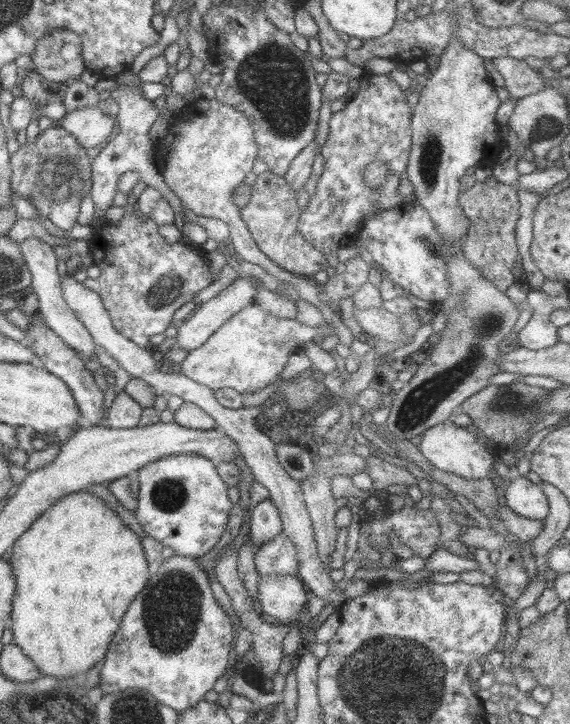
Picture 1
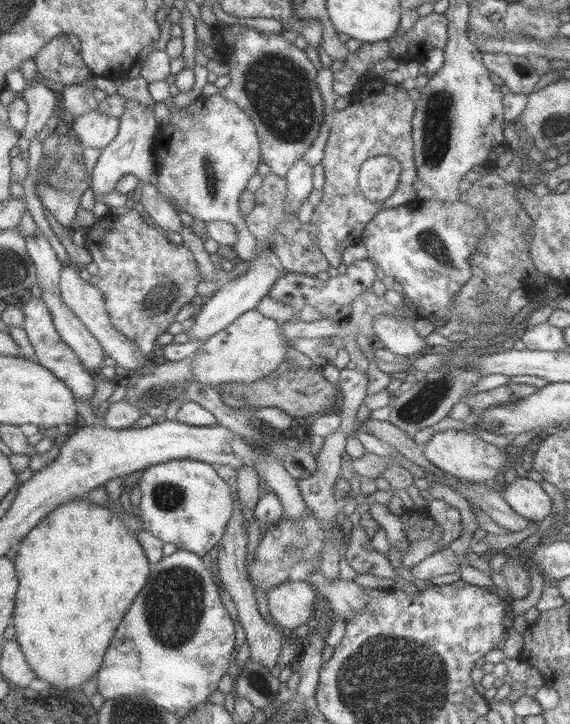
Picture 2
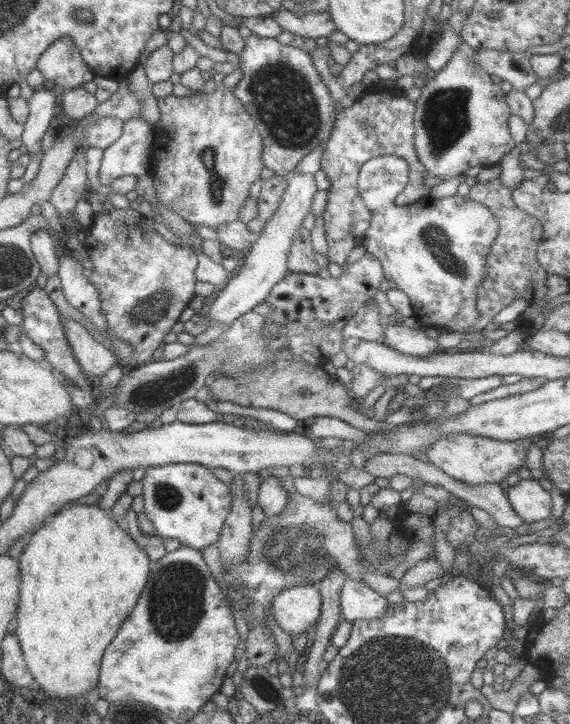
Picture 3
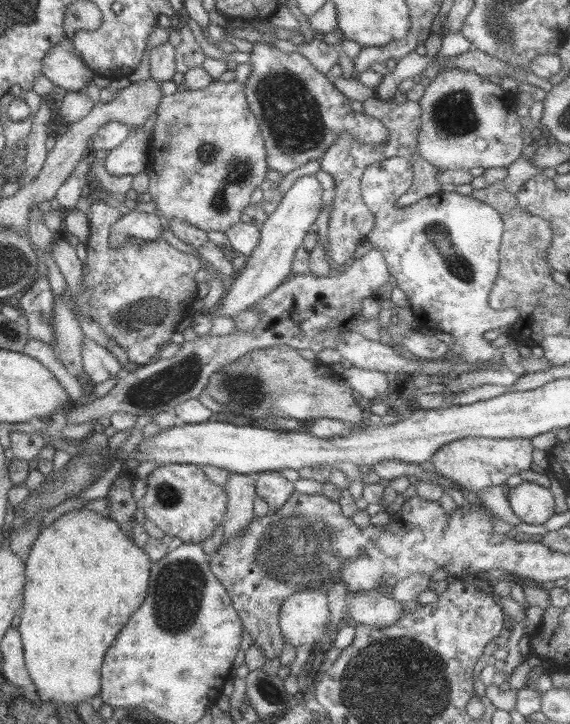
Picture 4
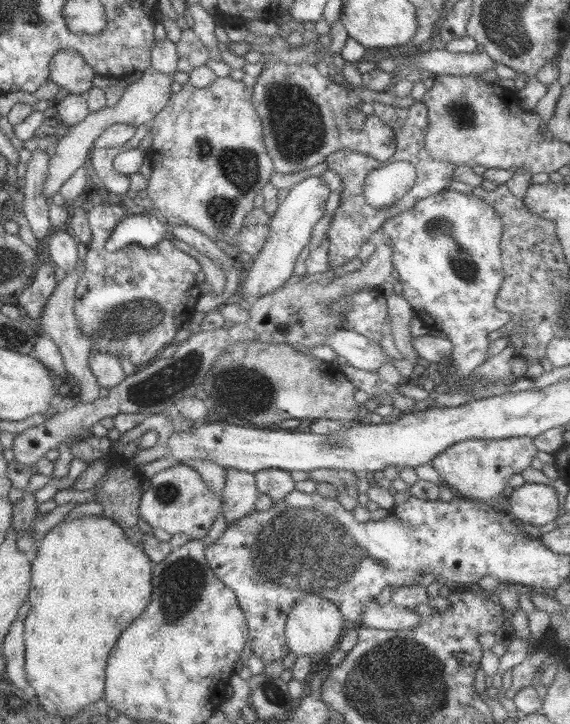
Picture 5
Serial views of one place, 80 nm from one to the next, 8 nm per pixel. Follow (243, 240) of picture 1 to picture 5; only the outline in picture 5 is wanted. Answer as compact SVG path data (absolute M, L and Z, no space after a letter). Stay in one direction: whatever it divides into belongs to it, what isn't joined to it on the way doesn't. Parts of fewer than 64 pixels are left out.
M216 77L208 86L200 88L190 86L187 82L181 85L179 92L175 92L175 94L169 96L167 105L149 121L151 122L150 134L152 135L149 150L153 152L153 156L150 159L152 173L149 179L146 180L146 187L144 188L146 202L157 208L165 216L165 220L167 220L167 224L170 226L188 226L189 228L194 228L197 232L200 232L213 241L223 240L223 237L231 239L237 237L237 233L242 227L244 216L253 208L255 194L260 192L260 188L269 182L269 177L274 174L271 159L264 147L262 122L257 112L255 112L253 104L251 104L251 92L252 88L247 88L242 81L231 79L231 77Z

